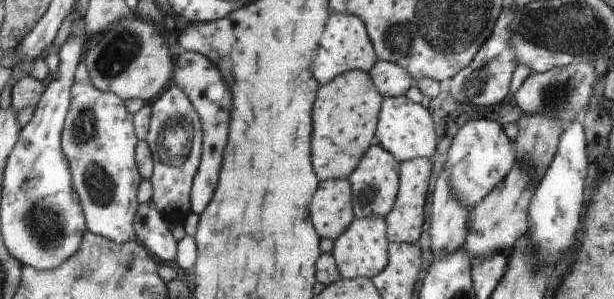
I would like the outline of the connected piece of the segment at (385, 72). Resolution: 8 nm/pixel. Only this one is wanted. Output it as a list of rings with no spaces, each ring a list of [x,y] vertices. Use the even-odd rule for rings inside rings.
[[[378,61],[378,68],[373,68],[369,75],[384,98],[404,96],[416,84],[401,65],[388,61]]]

